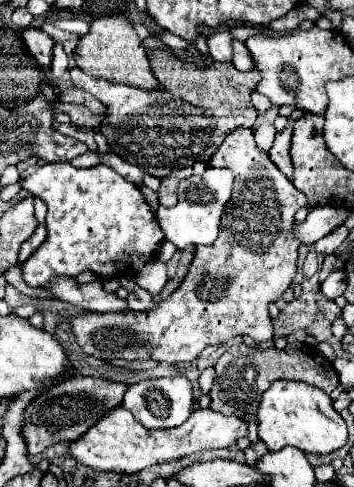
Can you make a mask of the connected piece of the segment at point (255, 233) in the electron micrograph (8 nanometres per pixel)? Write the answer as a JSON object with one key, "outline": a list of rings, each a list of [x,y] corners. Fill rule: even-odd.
{"outline":[[[232,130],[208,166],[230,168],[236,176],[232,198],[222,216],[220,236],[210,246],[198,246],[180,288],[148,312],[70,316],[72,334],[80,348],[100,360],[160,360],[168,364],[192,362],[212,344],[234,336],[252,336],[256,342],[272,340],[268,306],[278,300],[296,276],[300,240],[294,236],[294,214],[307,207],[307,198],[256,148],[254,132]]]}

